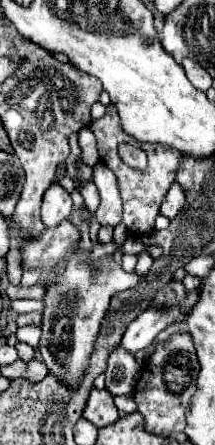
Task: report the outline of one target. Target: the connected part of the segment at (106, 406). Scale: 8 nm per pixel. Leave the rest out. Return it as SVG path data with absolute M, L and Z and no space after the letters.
M94 387L90 391L90 397L88 397L88 403L86 403L86 409L84 409L84 417L100 429L100 427L114 423L120 415L118 415L118 409L112 401L112 395L106 389Z

